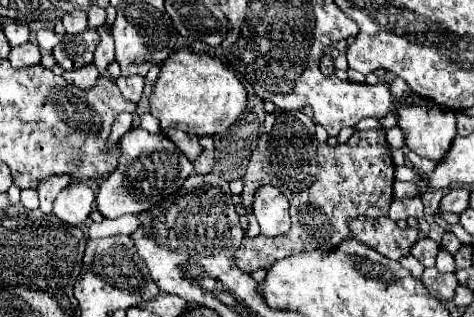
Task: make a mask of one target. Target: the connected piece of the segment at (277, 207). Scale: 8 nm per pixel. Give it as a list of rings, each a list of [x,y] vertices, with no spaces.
[[[261,185],[255,191],[253,213],[261,225],[261,233],[279,233],[279,227],[289,223],[289,205],[285,195],[273,185]]]

